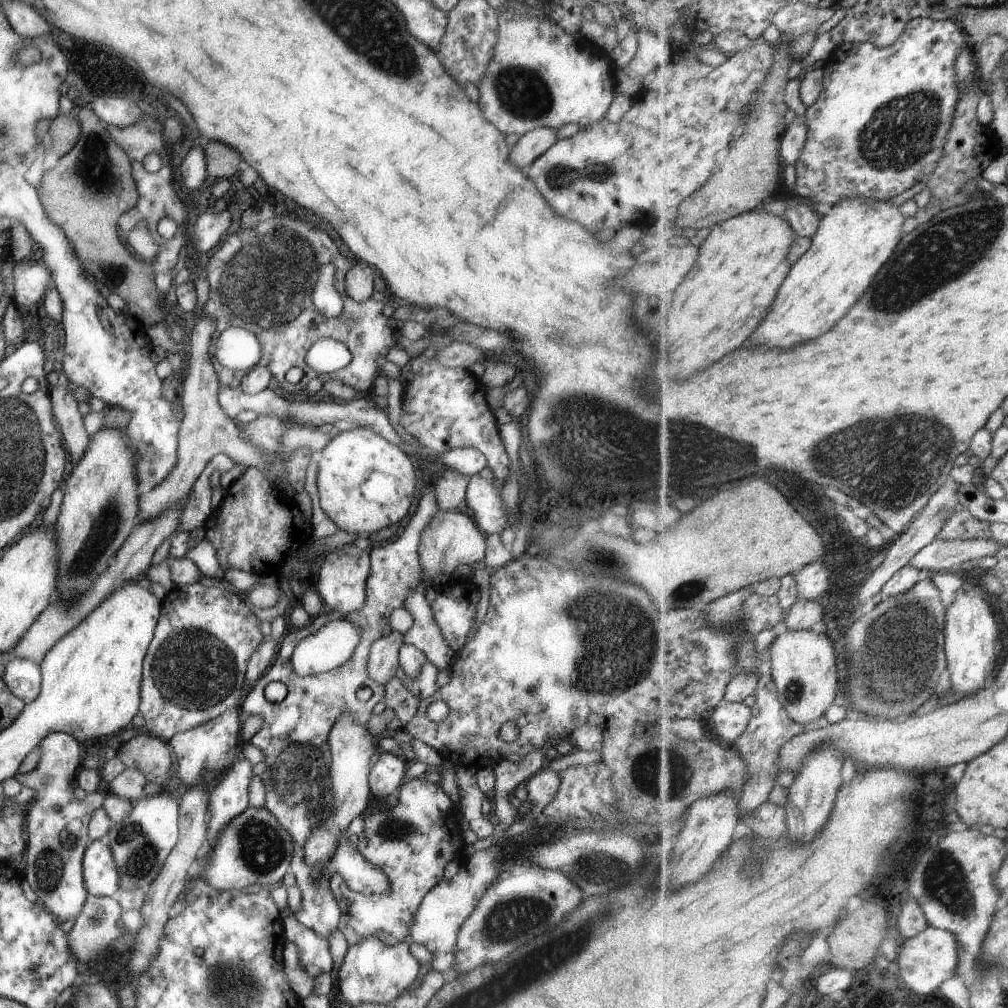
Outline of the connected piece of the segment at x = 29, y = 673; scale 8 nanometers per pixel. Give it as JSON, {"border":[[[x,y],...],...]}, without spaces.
{"border":[[[13,659],[4,666],[2,676],[7,688],[23,705],[31,702],[40,691],[40,669],[27,659]]]}

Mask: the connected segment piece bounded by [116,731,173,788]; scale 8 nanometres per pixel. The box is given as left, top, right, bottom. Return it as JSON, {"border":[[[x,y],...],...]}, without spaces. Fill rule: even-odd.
{"border":[[[141,731],[136,737],[122,743],[117,749],[117,758],[125,768],[139,768],[147,782],[165,787],[171,770],[171,754],[167,742]]]}

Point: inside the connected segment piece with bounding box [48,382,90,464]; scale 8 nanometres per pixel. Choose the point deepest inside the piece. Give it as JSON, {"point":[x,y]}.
{"point":[64,408]}

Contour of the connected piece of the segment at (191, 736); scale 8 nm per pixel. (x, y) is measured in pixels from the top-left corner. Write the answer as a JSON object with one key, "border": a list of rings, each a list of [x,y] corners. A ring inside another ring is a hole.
{"border":[[[239,705],[228,708],[215,718],[195,728],[177,733],[168,740],[177,759],[178,777],[185,786],[190,787],[202,777],[209,783],[207,786],[210,787],[239,755],[238,745],[240,744],[241,721],[239,720],[238,712]]]}

